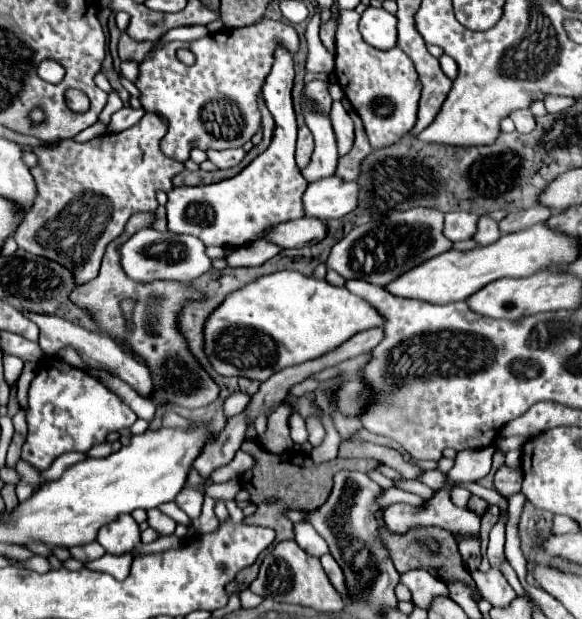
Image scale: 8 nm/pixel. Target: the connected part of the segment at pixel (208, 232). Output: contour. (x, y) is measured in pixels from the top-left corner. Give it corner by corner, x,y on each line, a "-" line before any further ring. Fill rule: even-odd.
279,49
275,53
273,69
263,85
263,99
275,119
275,131
271,145
255,157
241,173
231,179
223,179
211,185
173,187
167,195
167,227
171,233
187,233
199,237
205,245
241,247
261,237
261,233
277,223
303,217
301,195
307,187
307,179
295,163
297,123
291,103
293,87
293,57

